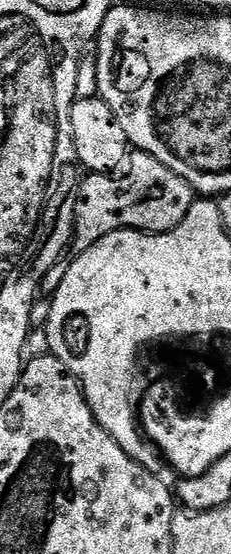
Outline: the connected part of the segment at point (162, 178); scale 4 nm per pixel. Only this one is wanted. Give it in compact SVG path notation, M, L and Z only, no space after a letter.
M134 149L123 165L108 173L86 173L75 191L73 220L77 230L78 251L94 246L100 238L116 230L140 230L147 234L165 234L174 230L193 207L195 191L151 154Z

